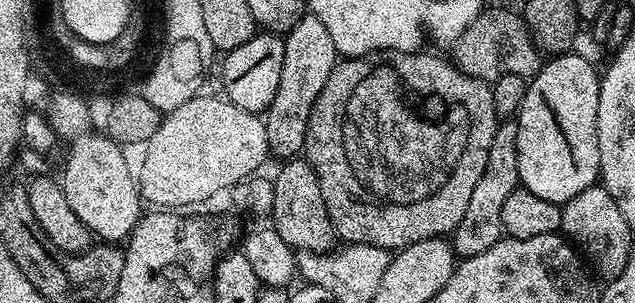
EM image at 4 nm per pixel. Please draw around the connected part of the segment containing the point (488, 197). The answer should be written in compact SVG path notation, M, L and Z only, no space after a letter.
M504 120L497 125L494 144L490 144L490 156L486 156L486 172L470 195L470 208L466 208L462 224L450 238L453 250L461 259L486 252L486 248L499 242L502 237L502 204L506 204L506 196L510 196L510 192L520 186L517 140L518 124L515 120Z

